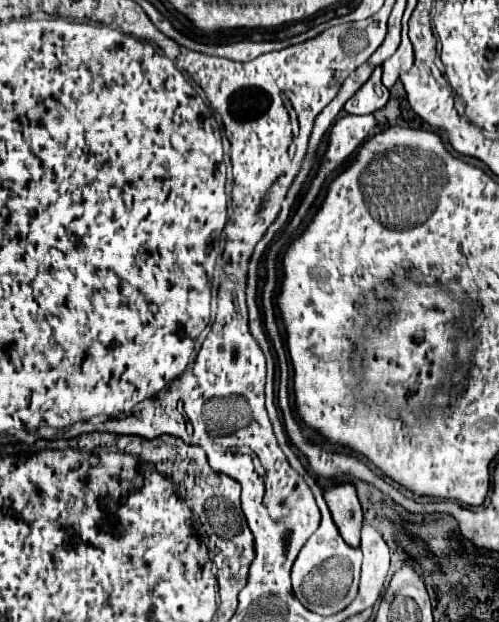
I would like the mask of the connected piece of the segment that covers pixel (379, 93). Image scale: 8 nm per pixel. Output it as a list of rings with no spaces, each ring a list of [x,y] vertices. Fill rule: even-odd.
[[[376,67],[372,77],[368,79],[368,83],[364,83],[358,89],[358,93],[352,95],[346,101],[346,105],[344,105],[346,113],[350,113],[350,115],[370,115],[370,113],[382,109],[388,103],[390,91],[382,85],[380,77],[382,77],[382,69]]]

